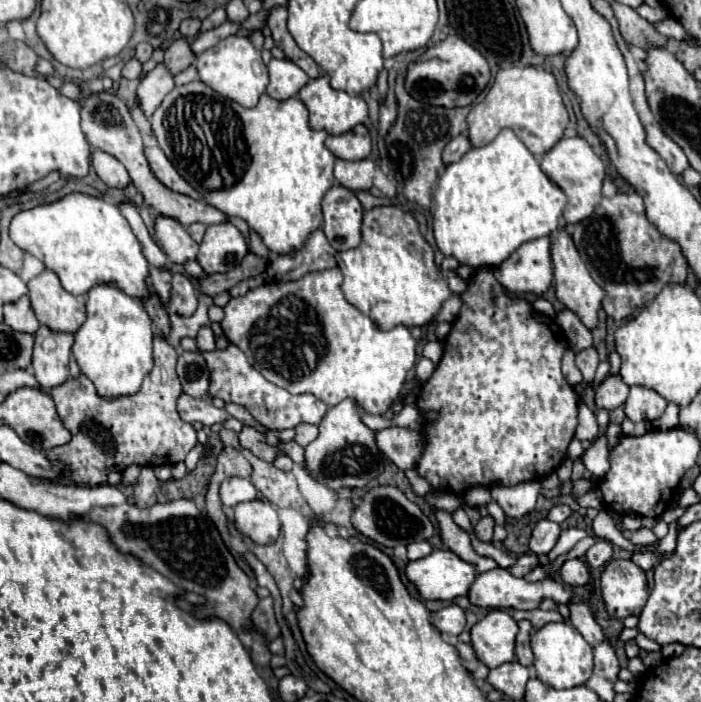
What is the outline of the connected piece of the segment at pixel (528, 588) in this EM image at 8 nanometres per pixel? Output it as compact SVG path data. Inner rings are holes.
M496 567L496 569L480 573L476 577L476 583L472 583L472 591L468 591L468 597L478 607L488 607L488 609L508 609L508 607L512 607L512 609L530 611L530 609L538 609L544 599L552 599L558 605L570 605L574 601L574 591L572 591L570 585L566 585L562 581L556 581L550 575L544 575L536 583L528 583L522 577L514 577L508 569Z

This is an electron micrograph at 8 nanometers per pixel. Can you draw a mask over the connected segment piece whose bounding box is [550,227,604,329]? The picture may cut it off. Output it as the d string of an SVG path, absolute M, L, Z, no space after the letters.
M560 229L556 235L552 235L550 243L550 257L552 257L552 267L554 267L554 289L556 289L556 299L566 305L566 309L574 311L580 321L592 329L598 323L598 309L600 301L604 299L604 289L588 275L588 269L584 261L580 259L580 253L572 241L572 235L568 229Z

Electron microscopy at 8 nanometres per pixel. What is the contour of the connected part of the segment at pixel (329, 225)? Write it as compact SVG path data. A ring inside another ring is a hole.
M336 183L324 195L322 213L324 233L336 251L346 251L360 243L362 205L350 189Z

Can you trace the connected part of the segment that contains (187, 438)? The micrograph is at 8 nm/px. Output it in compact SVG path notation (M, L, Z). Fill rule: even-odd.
M154 339L154 369L146 375L142 387L134 395L104 399L96 393L94 383L80 375L50 391L64 427L72 433L72 441L48 451L50 459L60 459L70 471L72 483L102 485L108 471L122 471L128 465L174 465L184 461L188 451L196 445L196 429L180 421L176 411L176 397L170 385L180 385L176 375L176 351L164 341ZM158 403L166 403L158 409ZM150 425L150 429L148 429Z

